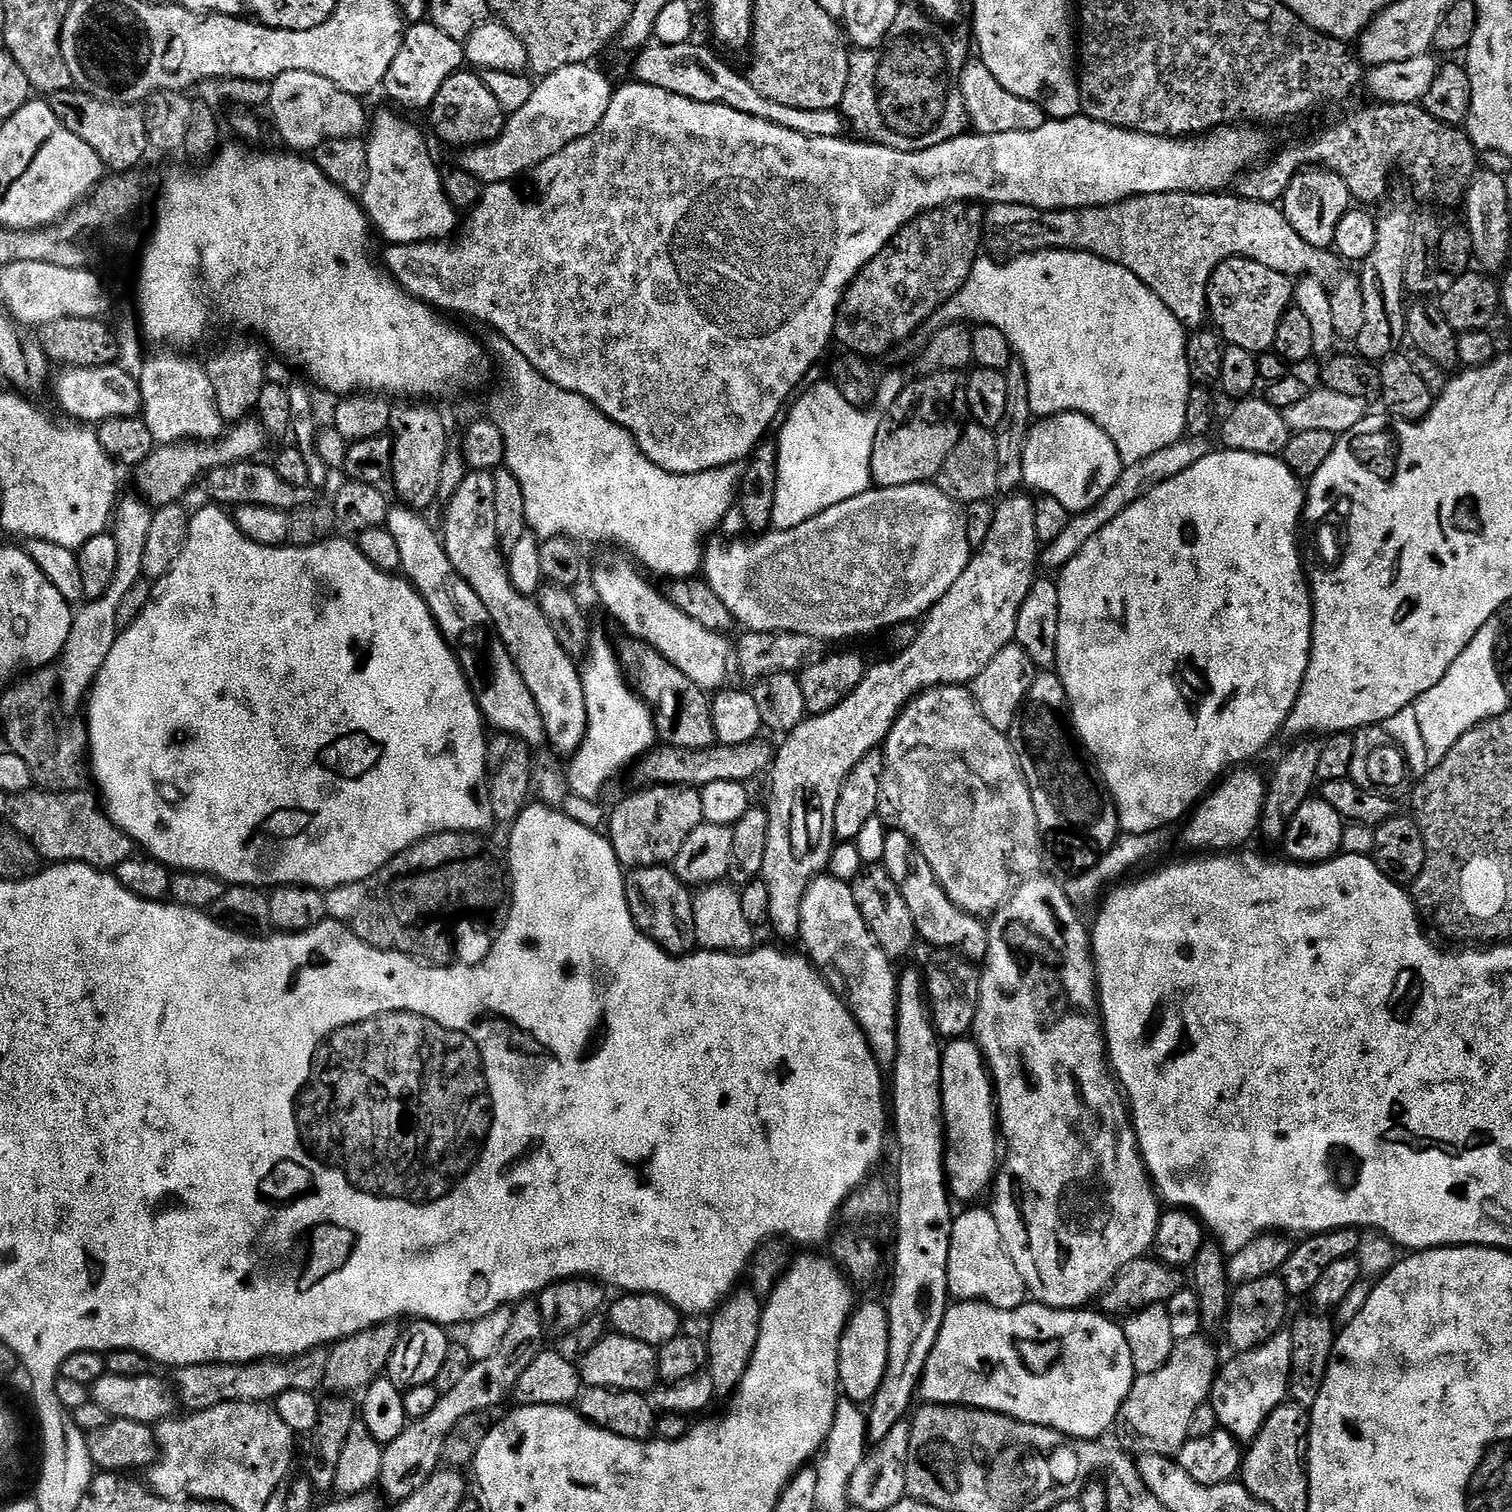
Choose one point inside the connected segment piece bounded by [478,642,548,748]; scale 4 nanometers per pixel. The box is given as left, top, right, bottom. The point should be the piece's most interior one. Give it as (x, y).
(500, 700)

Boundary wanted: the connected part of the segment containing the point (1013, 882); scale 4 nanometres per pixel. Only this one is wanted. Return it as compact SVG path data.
M941 686L930 688L927 692L921 692L913 698L901 711L899 718L888 733L884 753L884 773L882 774L882 790L878 798L879 817L889 829L905 832L916 848L930 862L930 870L938 878L938 882L946 890L950 902L959 906L963 912L971 912L976 918L984 918L995 913L996 909L1012 895L1014 889L1021 882L1035 877L1041 871L1040 868L1040 823L1038 814L1034 814L1034 798L1030 794L1030 786L1020 769L1020 763L1016 760L1016 749L1013 741L1005 733L994 730L986 718L982 718L982 710L976 704L976 698L971 691L964 686Z

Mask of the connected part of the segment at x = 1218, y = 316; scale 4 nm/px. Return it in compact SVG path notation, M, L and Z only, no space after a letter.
M1237 258L1219 264L1208 283L1207 315L1213 320L1215 331L1231 347L1241 348L1247 352L1264 354L1272 348L1274 334L1278 334L1278 322L1282 322L1282 314L1287 312L1294 300L1294 284L1285 273L1270 270L1268 265L1253 260Z

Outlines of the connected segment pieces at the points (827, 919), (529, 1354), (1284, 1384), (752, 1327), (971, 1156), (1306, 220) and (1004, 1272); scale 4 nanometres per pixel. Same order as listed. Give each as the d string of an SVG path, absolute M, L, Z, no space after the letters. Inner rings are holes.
M821 874L812 881L802 902L798 940L804 943L807 959L823 970L829 981L844 983L843 999L868 1039L873 1057L884 1066L895 1064L898 972L892 969L893 957L887 956L872 937L847 879Z
M535 1299L521 1300L512 1312L510 1330L502 1338L496 1353L484 1361L473 1363L456 1380L456 1385L445 1396L441 1395L430 1414L420 1420L409 1423L408 1427L394 1438L394 1442L383 1445L381 1474L379 1487L384 1487L386 1495L392 1502L410 1498L428 1479L441 1467L440 1459L445 1459L446 1445L456 1432L456 1427L462 1418L468 1415L484 1414L487 1408L496 1408L504 1399L509 1399L515 1393L516 1385L520 1383L522 1374L541 1355L546 1337L544 1322L540 1317L540 1306Z
M1273 1338L1251 1353L1250 1358L1232 1360L1219 1369L1216 1383L1212 1386L1210 1409L1216 1415L1221 1429L1229 1432L1240 1442L1251 1442L1262 1430L1266 1418L1274 1409L1289 1399L1291 1378L1291 1350Z
M733 1295L727 1302L721 1303L718 1311L711 1317L712 1325L708 1328L708 1336L706 1335L708 1346L706 1376L712 1379L718 1395L728 1397L731 1397L740 1387L742 1378L752 1361L754 1350L758 1346L762 1311L761 1305L754 1302L751 1295L735 1296Z
M956 1038L942 1052L940 1093L944 1099L946 1155L944 1171L951 1195L972 1200L989 1191L998 1171L998 1113L990 1072L979 1048L968 1038Z
M1331 170L1324 172L1301 171L1288 184L1282 197L1282 211L1290 226L1305 242L1315 248L1331 249L1336 243L1338 222L1353 207L1354 197L1341 176Z
M987 1207L964 1212L952 1221L950 1262L948 1263L948 1290L964 1302L983 1302L993 1308L1010 1310L1026 1300L1024 1279L1014 1266L1008 1249L998 1234L996 1220Z

